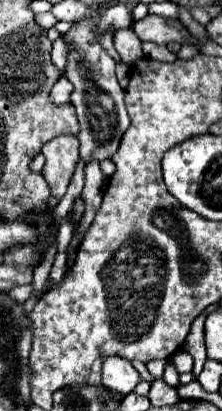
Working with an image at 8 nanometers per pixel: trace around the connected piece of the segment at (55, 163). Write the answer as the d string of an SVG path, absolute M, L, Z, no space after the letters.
M61 135L51 139L41 153L47 159L41 173L49 183L51 195L63 197L79 161L79 141L75 135Z

